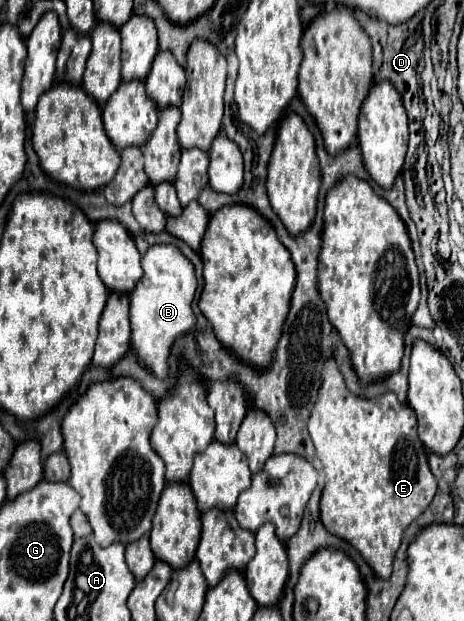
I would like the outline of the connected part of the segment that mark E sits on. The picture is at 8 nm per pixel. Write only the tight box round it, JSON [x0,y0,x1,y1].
[309,362,437,578]

